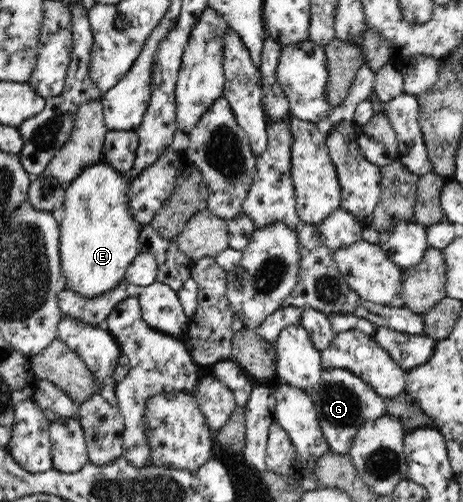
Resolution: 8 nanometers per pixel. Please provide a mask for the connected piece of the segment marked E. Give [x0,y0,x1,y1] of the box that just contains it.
[59,155,142,298]

